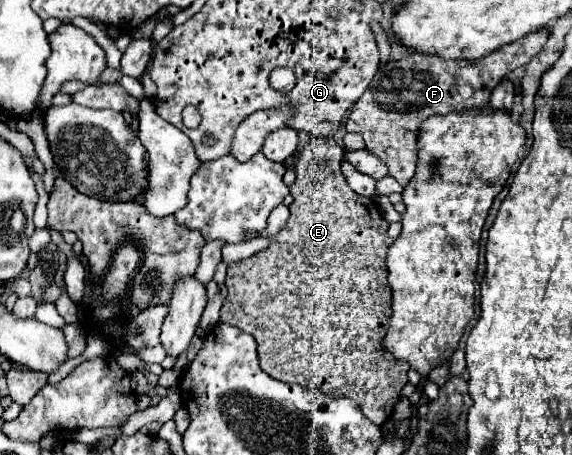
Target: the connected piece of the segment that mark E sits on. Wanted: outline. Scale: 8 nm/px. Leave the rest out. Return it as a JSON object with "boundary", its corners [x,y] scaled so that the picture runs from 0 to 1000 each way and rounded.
{"boundary":[[[563,301],[542,305],[538,319],[528,332],[517,336],[517,354],[514,354],[517,398],[507,411],[507,429],[514,433],[514,446],[507,451],[507,481],[503,481],[500,499],[486,516],[476,521],[476,534],[472,534],[469,547],[399,587],[399,609],[395,609],[399,657],[388,670],[385,705],[423,723],[448,745],[455,807],[469,824],[476,824],[479,833],[563,855],[563,864],[570,864],[584,877],[598,877],[598,873],[615,877],[650,930],[668,934],[685,912],[685,895],[696,881],[703,851],[713,842],[710,820],[717,811],[717,802],[710,802],[706,793],[689,793],[689,785],[682,785],[682,776],[668,776],[668,714],[675,714],[675,670],[682,670],[682,644],[678,644],[682,631],[678,631],[678,618],[675,618],[678,600],[675,600],[671,569],[675,569],[675,552],[689,534],[689,525],[682,525],[682,516],[678,516],[678,486],[671,486],[657,442],[647,437],[647,433],[633,433],[608,411],[605,389],[598,385],[598,371],[594,371],[598,345],[601,345],[601,323],[591,319],[584,305],[570,305],[570,301],[566,305]]]}

